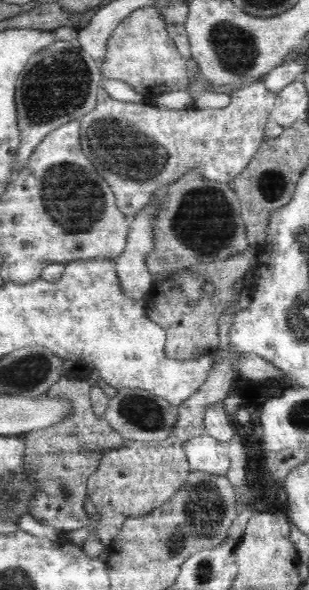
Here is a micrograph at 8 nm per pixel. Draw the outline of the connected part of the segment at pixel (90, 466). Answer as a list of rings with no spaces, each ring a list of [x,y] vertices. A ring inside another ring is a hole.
[[[63,376],[49,388],[46,396],[68,400],[72,404],[72,411],[53,426],[19,435],[25,443],[21,472],[29,474],[33,483],[37,483],[37,494],[29,503],[29,512],[39,522],[55,527],[57,532],[71,532],[89,526],[89,516],[84,509],[87,486],[90,475],[98,470],[101,462],[97,461],[97,455],[87,453],[86,446],[95,447],[105,455],[107,449],[123,442],[123,437],[113,430],[109,421],[94,413],[90,399],[91,387],[87,377],[77,379]]]

